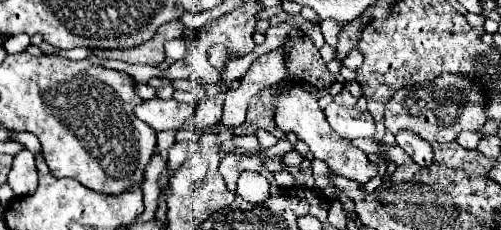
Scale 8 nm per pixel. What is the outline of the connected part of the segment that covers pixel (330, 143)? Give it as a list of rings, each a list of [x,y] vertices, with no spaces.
[[[292,88],[288,94],[282,94],[278,100],[276,100],[276,116],[274,116],[274,122],[276,126],[288,134],[288,132],[294,132],[300,140],[304,140],[310,148],[310,152],[314,154],[314,158],[318,160],[324,160],[330,168],[332,174],[336,176],[342,176],[342,178],[348,178],[348,180],[354,180],[358,182],[360,186],[364,186],[370,178],[374,178],[378,174],[378,164],[372,162],[360,148],[356,148],[350,140],[338,136],[326,122],[326,116],[322,112],[322,108],[318,106],[316,98],[306,92],[304,88]]]

